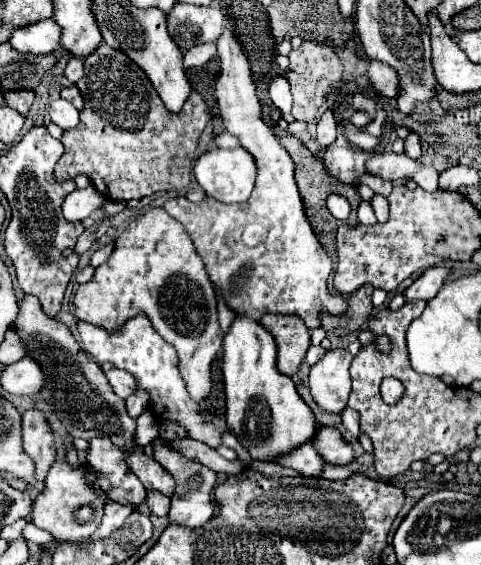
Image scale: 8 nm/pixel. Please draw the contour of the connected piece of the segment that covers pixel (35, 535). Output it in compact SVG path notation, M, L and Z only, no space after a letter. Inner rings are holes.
M29 521L27 525L25 525L25 529L23 529L23 535L21 535L25 541L31 541L31 543L37 543L37 545L41 545L41 543L49 543L49 541L53 541L53 537L47 533L47 531L41 531L41 529L37 529L37 527L33 527L33 523Z

